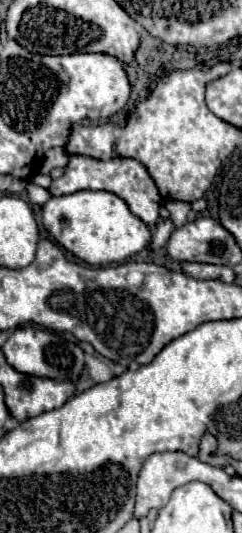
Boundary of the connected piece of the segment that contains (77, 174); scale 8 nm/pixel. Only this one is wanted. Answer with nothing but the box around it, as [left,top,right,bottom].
[49,156,161,228]

